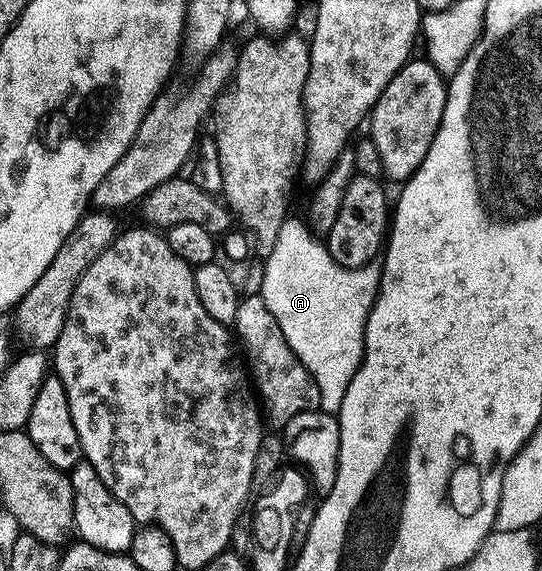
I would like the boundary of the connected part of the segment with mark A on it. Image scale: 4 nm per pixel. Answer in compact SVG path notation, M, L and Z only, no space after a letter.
M295 216L281 224L277 244L263 266L261 297L273 312L273 320L281 324L289 348L313 376L319 389L319 409L338 415L349 380L363 363L363 337L371 306L379 295L380 267L368 264L350 270L337 264L326 245Z

